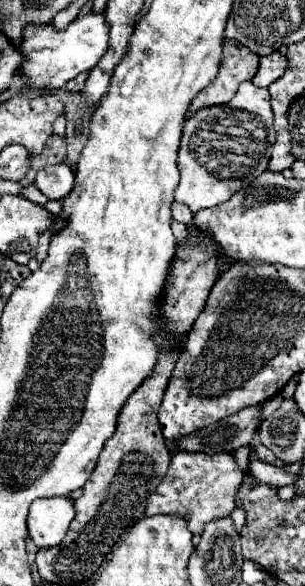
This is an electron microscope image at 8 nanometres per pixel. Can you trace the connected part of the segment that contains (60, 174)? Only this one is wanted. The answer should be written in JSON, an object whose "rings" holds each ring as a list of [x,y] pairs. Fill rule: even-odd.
{"rings":[[[60,163],[38,171],[34,185],[48,197],[48,199],[64,199],[74,187],[74,173],[70,165]]]}

